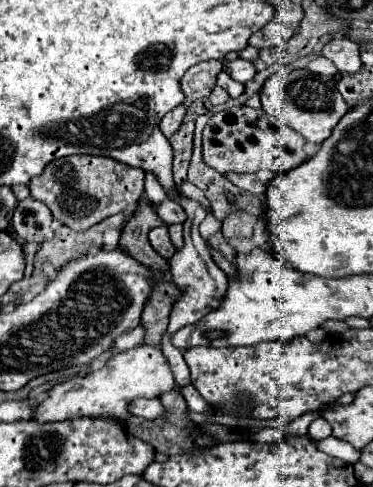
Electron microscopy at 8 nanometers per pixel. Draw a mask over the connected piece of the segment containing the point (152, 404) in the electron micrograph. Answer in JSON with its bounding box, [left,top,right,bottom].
[129,399,163,419]

